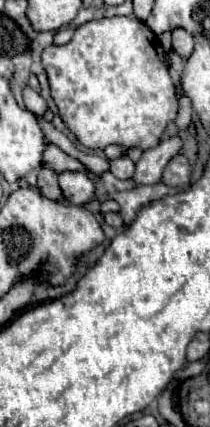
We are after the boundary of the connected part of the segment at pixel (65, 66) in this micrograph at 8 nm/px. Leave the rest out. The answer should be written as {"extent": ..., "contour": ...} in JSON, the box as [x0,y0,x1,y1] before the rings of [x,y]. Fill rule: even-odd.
{"extent":[42,16,178,150],"contour":[[[112,16],[78,26],[68,44],[52,44],[44,48],[42,66],[46,70],[50,94],[58,106],[60,118],[86,148],[104,150],[108,144],[122,144],[126,148],[148,150],[160,142],[166,124],[176,118],[178,104],[168,74],[166,52],[156,34],[152,34],[152,30],[136,18]]]}

